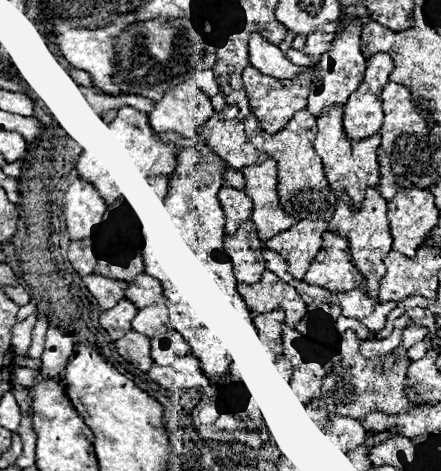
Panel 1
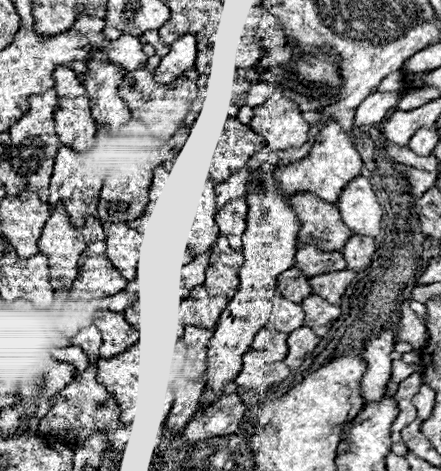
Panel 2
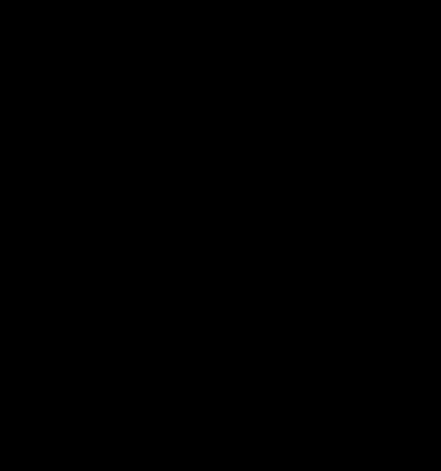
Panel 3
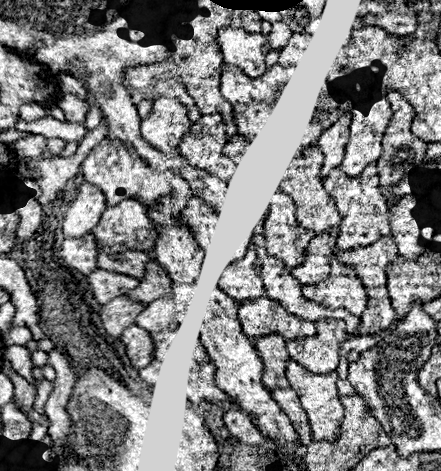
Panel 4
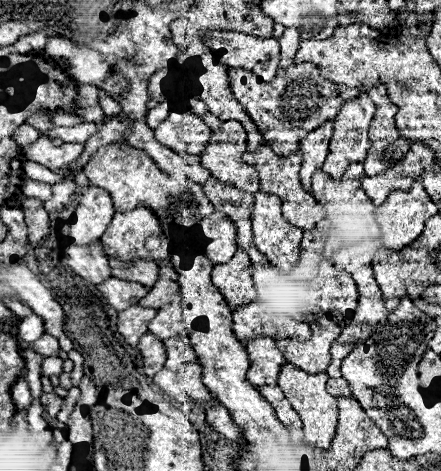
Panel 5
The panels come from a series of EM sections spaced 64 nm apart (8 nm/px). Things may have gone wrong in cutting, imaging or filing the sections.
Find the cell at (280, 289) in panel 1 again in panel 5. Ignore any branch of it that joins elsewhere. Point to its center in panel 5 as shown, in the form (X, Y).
(260, 319)

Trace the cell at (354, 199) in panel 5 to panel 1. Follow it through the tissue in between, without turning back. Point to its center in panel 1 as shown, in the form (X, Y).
(351, 167)

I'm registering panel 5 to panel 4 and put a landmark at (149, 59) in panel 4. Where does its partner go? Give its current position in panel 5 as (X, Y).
(158, 62)

